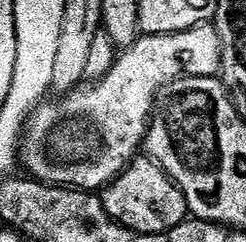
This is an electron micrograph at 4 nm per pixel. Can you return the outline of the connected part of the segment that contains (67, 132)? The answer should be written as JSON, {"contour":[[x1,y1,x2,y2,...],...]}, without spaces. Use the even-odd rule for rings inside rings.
{"contour":[[211,24,194,26,176,34,143,34,116,57,113,68,105,77,94,84,78,86,76,90,70,90,62,97,55,96,42,102,31,114,27,131,23,133,21,147,21,162,24,167,27,165,26,173,36,182,45,182,48,186,102,191,114,178,118,178,144,149,147,128,151,125,151,115,155,112,161,91,184,76,216,77,223,65,222,51,221,40]]}

